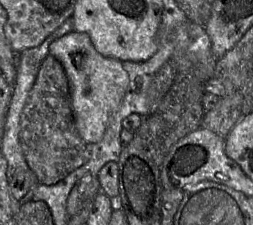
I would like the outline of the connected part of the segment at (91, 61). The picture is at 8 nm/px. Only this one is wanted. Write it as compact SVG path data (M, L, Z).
M76 31L52 41L49 54L61 63L67 75L75 126L80 137L88 144L99 142L128 87L129 78L122 61L102 56L87 33Z

